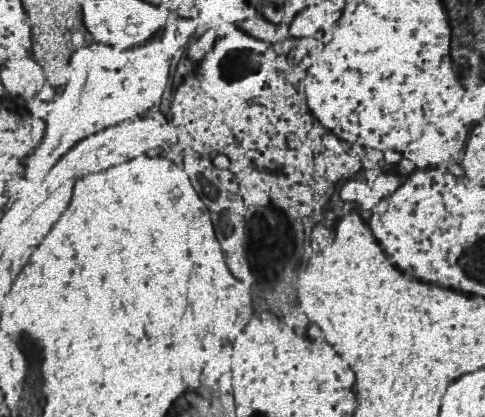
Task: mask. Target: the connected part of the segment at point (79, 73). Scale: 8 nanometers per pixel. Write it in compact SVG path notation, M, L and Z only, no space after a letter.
M158 32L158 36L150 36L146 44L136 44L122 50L102 42L80 46L72 52L70 68L72 78L68 86L50 102L44 138L24 160L24 178L28 180L44 178L50 166L88 134L120 124L128 118L136 118L150 110L162 100L162 94L172 80L170 60L164 54L162 32Z

